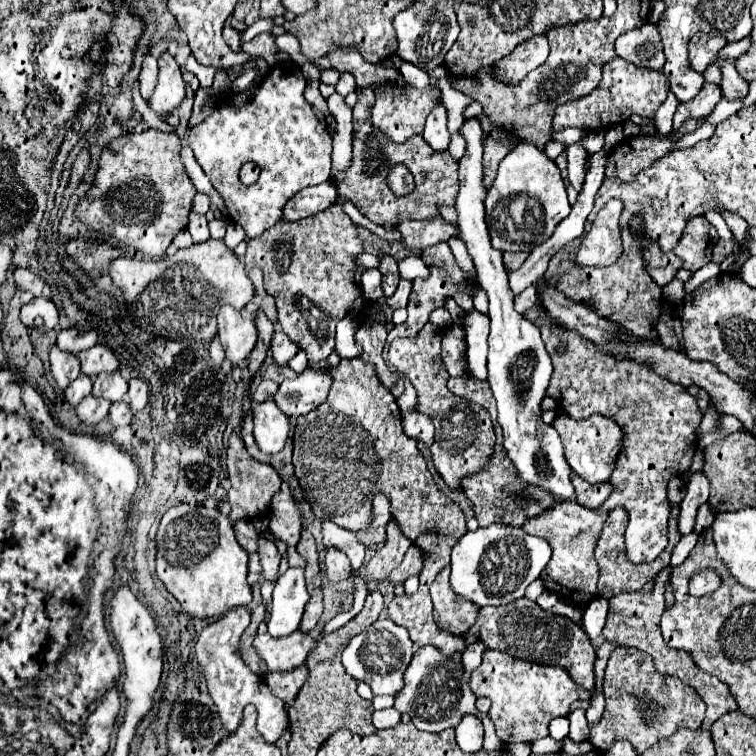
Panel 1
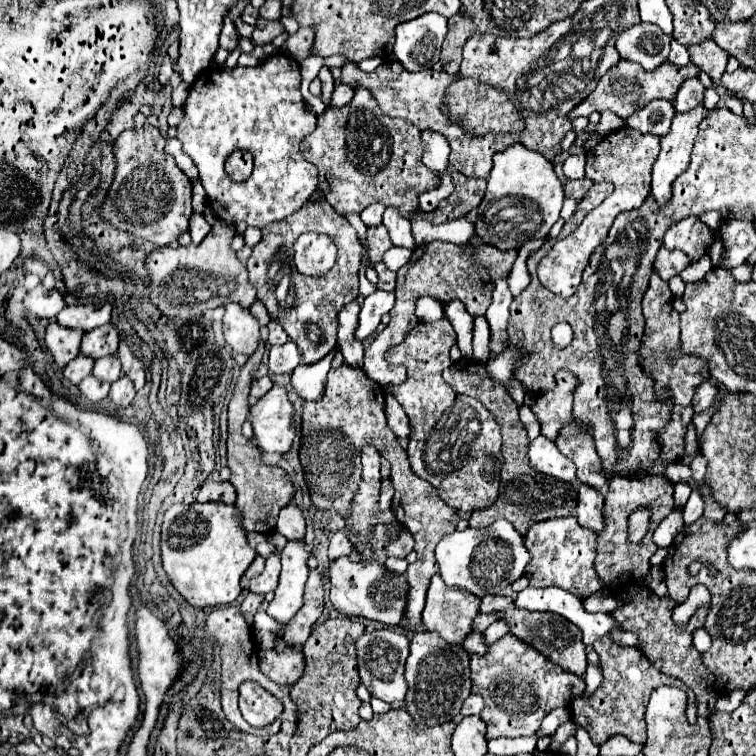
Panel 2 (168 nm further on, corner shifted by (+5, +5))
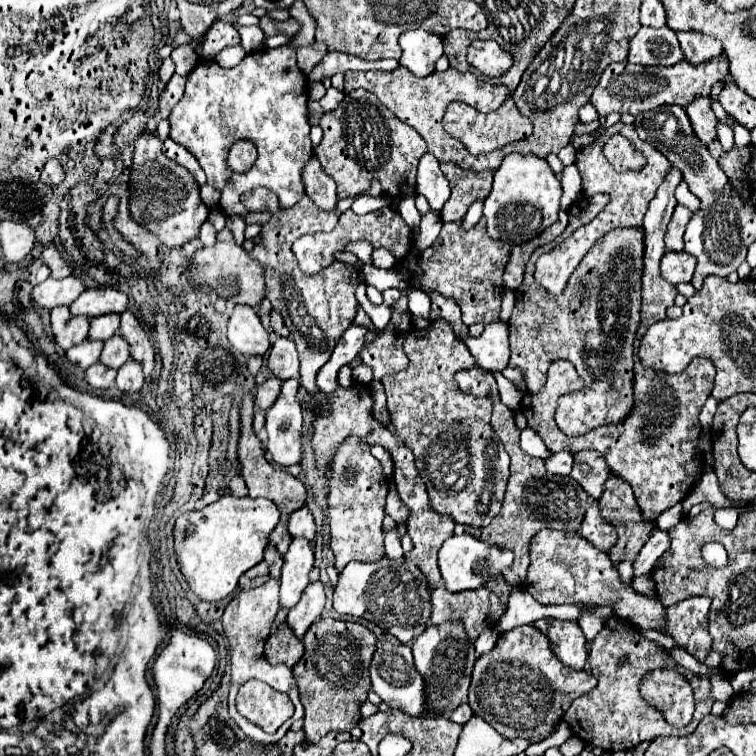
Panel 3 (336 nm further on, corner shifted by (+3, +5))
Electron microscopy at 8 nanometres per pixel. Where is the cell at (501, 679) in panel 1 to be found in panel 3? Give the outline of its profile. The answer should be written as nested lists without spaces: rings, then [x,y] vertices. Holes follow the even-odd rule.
[[[532,624],[500,634],[496,646],[476,660],[468,700],[474,716],[486,720],[506,738],[524,738],[530,744],[548,738],[568,706],[596,686],[596,678],[584,670],[564,666],[552,652],[550,640]]]

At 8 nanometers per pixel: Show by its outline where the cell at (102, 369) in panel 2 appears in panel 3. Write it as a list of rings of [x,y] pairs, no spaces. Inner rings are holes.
[[[114,334],[104,342],[104,350],[100,354],[100,362],[104,362],[104,366],[118,370],[128,358],[130,358],[130,346],[120,334]]]

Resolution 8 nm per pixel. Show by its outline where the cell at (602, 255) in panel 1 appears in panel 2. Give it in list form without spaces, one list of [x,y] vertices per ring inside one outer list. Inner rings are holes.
[[[628,126],[606,134],[600,140],[600,144],[586,154],[585,176],[592,178],[594,183],[611,182],[614,184],[614,192],[598,208],[594,208],[570,236],[558,240],[548,252],[548,256],[540,262],[538,278],[548,290],[564,298],[574,294],[574,290],[580,284],[582,272],[590,262],[592,252],[598,246],[602,246],[602,242],[606,242],[608,230],[616,220],[616,216],[624,210],[638,208],[644,202],[644,198],[650,194],[650,172],[658,154],[660,154],[660,136],[642,134]]]

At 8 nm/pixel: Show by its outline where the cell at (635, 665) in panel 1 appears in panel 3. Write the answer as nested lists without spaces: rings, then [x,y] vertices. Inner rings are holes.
[[[610,616],[604,624],[604,630],[600,630],[600,634],[596,634],[590,654],[588,654],[588,664],[590,664],[590,672],[596,676],[598,686],[576,698],[572,702],[572,706],[568,708],[568,712],[564,714],[564,720],[568,722],[568,726],[572,728],[572,732],[594,746],[604,748],[606,752],[616,752],[616,750],[630,750],[636,744],[644,742],[644,740],[654,740],[658,736],[688,736],[696,730],[696,726],[700,724],[700,720],[710,714],[710,708],[714,704],[714,698],[710,694],[710,678],[706,676],[696,676],[692,672],[684,670],[684,676],[688,678],[688,682],[692,682],[694,688],[694,698],[696,698],[696,710],[694,710],[694,718],[688,726],[684,728],[672,728],[668,726],[668,722],[664,722],[664,718],[660,718],[660,714],[656,714],[656,710],[652,710],[652,706],[644,706],[644,700],[640,698],[638,686],[640,686],[640,678],[654,670],[654,668],[668,668],[672,666],[672,656],[666,648],[662,648],[660,644],[646,640],[636,626],[632,626],[630,622],[624,622],[622,618]],[[626,658],[626,664],[620,666],[618,662]]]

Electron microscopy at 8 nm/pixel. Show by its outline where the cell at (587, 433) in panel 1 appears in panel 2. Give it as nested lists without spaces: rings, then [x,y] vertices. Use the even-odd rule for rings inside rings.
[[[572,420],[560,430],[556,446],[576,464],[576,476],[580,482],[596,490],[602,490],[608,484],[600,466],[600,458],[596,454],[594,438],[590,430],[586,430],[586,426],[582,426],[578,420]]]

